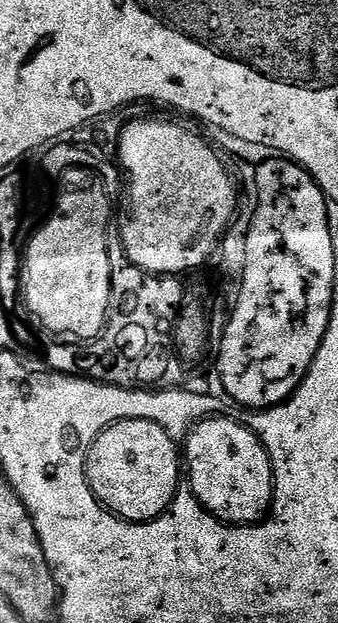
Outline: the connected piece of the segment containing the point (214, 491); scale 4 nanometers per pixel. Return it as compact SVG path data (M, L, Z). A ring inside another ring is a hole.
M203 421L196 424L189 432L189 440L186 443L185 465L194 498L198 498L200 506L211 512L214 518L230 526L256 526L270 512L273 494L276 492L273 466L267 457L267 451L258 446L248 431L241 431L240 427L233 427L231 423Z

